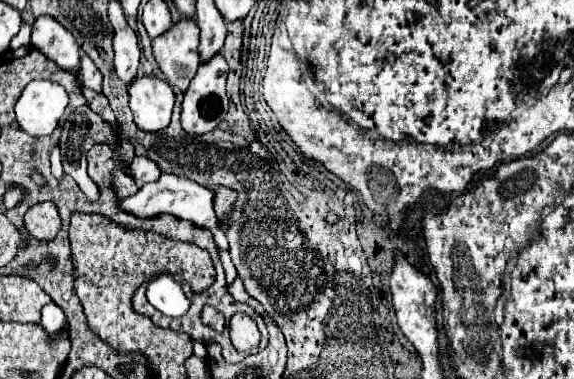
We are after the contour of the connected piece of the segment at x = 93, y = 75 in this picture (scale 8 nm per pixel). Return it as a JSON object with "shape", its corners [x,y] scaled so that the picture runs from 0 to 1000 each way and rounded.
{"shape":[[[145,145],[141,150],[141,182],[138,182],[138,208],[148,230],[162,235],[162,240],[176,240],[176,193],[172,182],[162,172],[162,161]]]}

